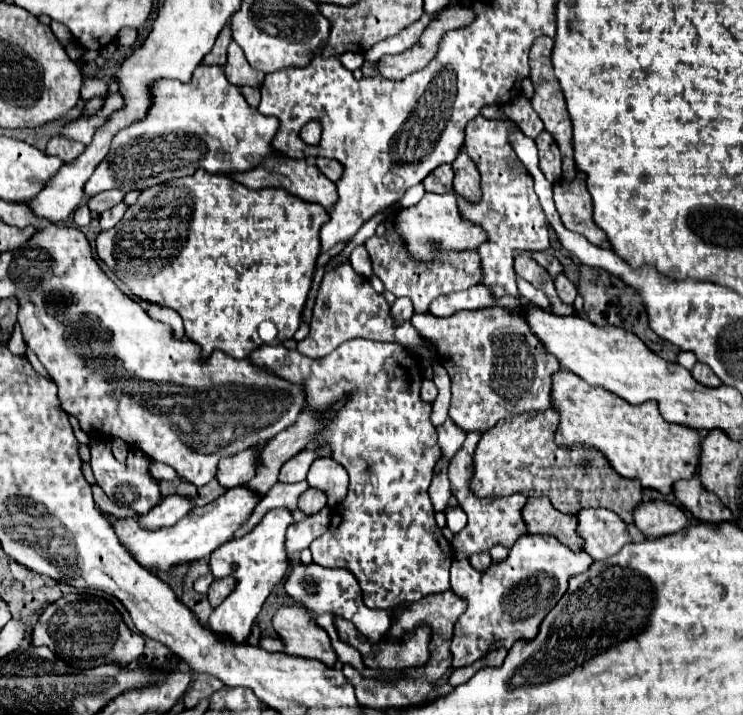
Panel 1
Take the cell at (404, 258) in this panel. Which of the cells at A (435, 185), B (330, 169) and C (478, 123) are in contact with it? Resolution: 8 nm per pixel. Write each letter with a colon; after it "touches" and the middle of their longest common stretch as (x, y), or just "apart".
A: apart
B: apart
C: touches (480, 264)

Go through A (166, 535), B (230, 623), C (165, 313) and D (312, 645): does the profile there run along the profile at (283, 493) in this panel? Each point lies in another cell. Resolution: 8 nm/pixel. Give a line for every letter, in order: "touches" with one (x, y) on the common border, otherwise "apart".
A: touches (247, 518)
B: touches (261, 518)
C: apart
D: apart

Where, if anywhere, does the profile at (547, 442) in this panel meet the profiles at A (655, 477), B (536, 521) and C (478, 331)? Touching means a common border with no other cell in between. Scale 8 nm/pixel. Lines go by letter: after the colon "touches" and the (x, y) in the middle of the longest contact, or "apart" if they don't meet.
A: touches (590, 449)
B: touches (553, 504)
C: touches (513, 416)

